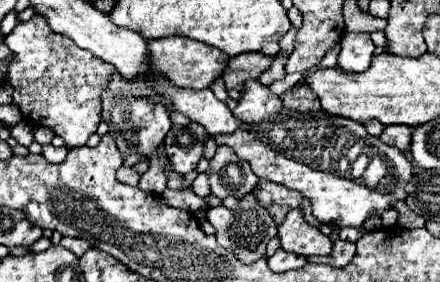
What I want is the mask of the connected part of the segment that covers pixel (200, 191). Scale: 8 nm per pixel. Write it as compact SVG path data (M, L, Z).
M200 173L193 181L191 189L199 197L208 196L211 193L208 175L206 173Z

